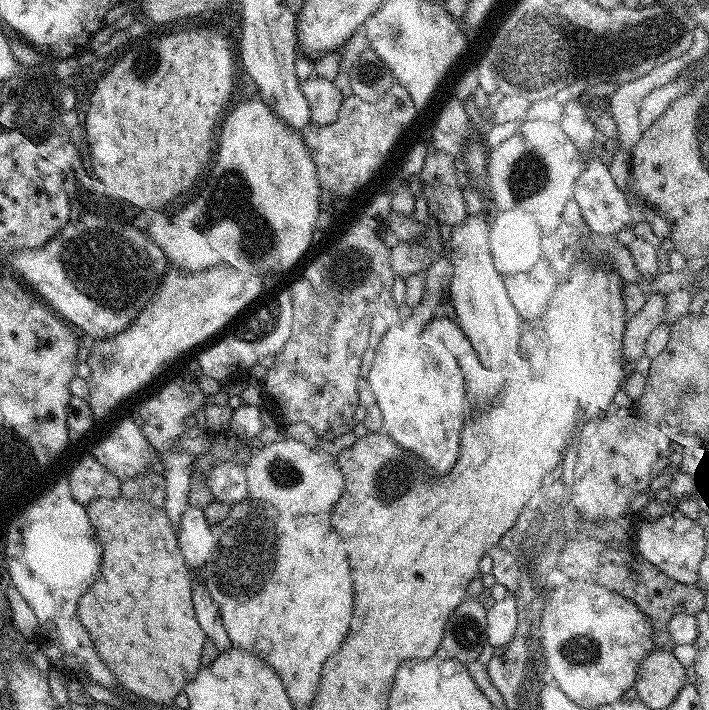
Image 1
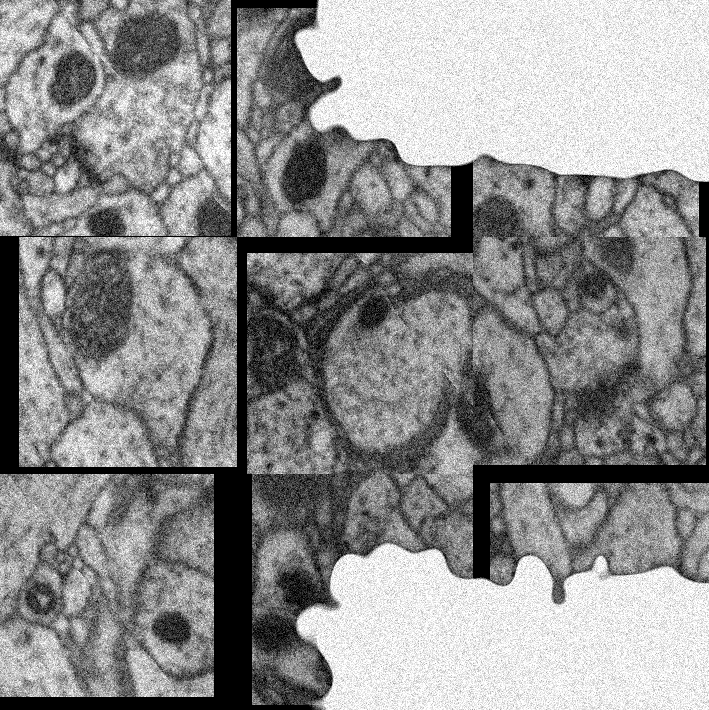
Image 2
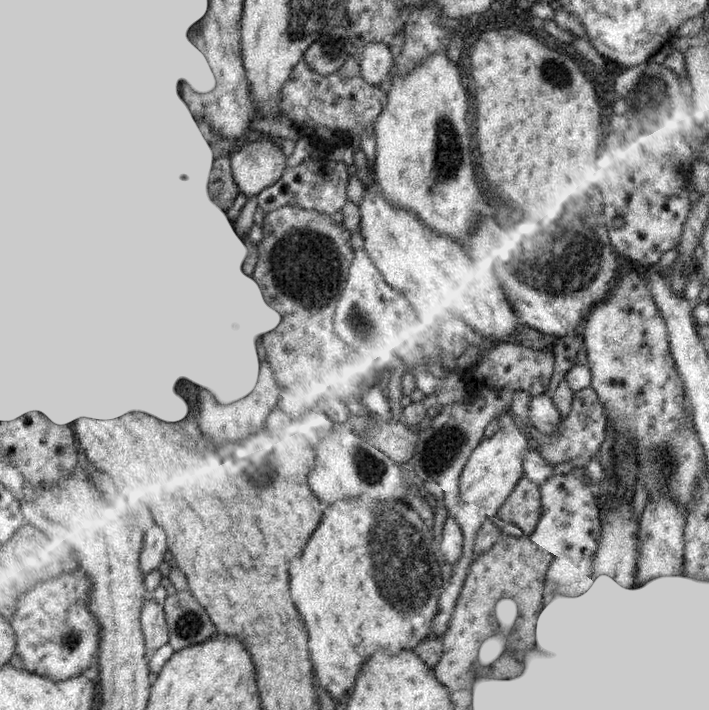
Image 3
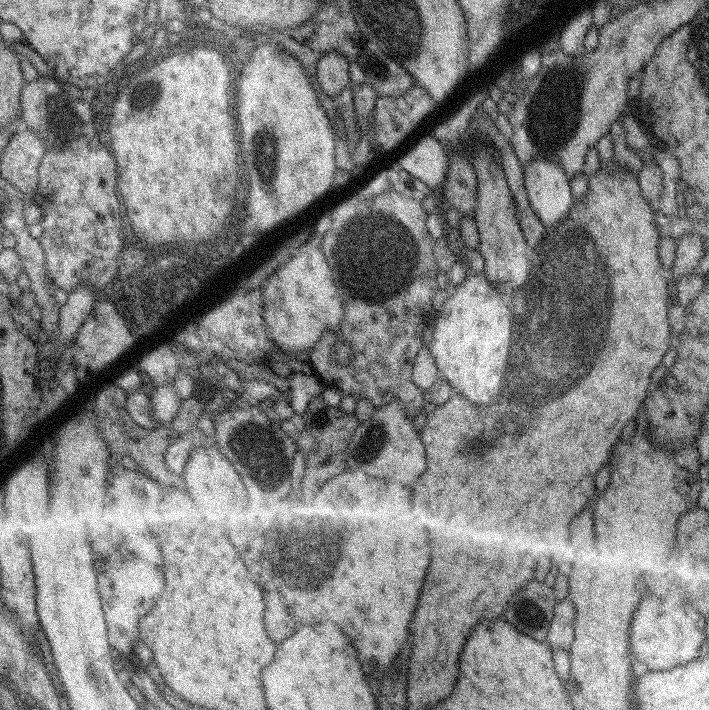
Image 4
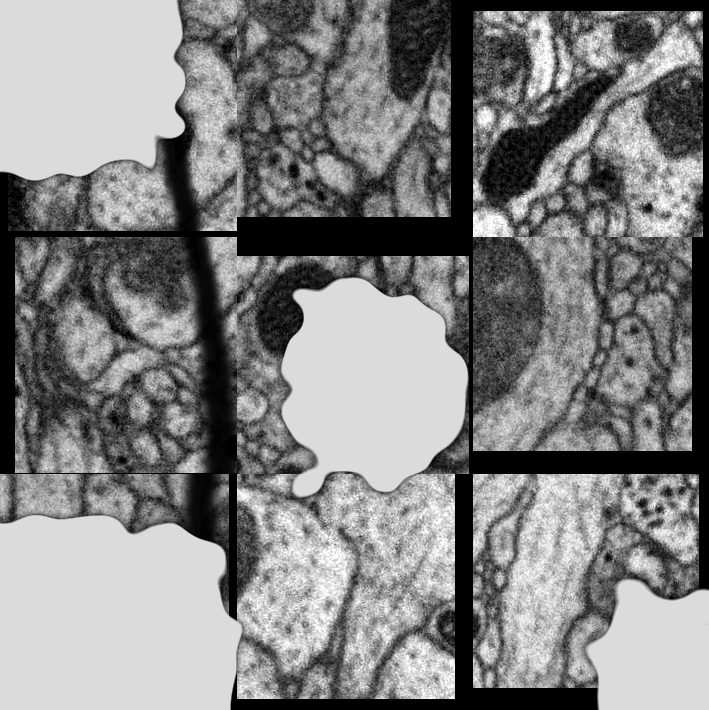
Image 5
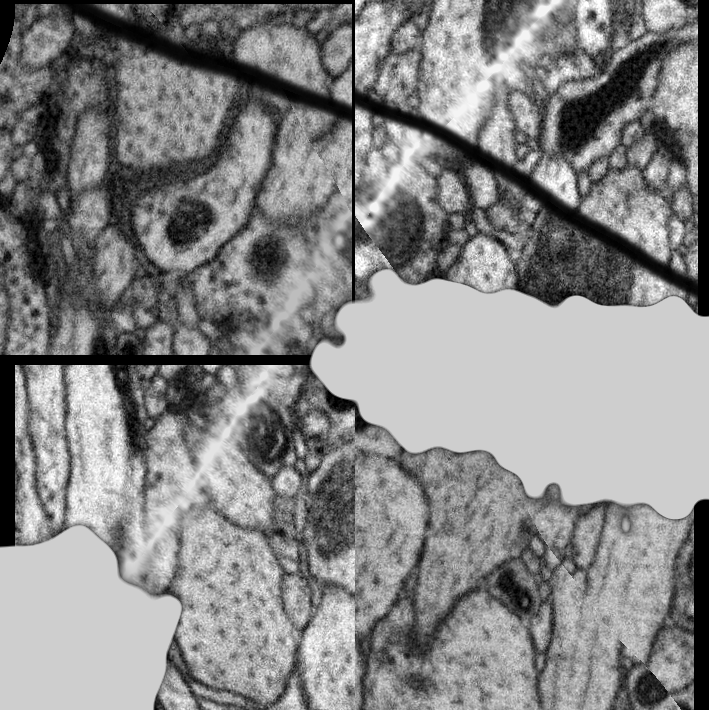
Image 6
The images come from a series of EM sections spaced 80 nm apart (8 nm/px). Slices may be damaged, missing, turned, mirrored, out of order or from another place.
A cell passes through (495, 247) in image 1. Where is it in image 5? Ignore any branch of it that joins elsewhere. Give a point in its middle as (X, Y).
(489, 235)

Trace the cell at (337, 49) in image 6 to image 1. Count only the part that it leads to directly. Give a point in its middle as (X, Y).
(324, 98)

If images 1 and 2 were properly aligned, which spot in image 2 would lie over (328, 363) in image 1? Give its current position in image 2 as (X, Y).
(140, 120)

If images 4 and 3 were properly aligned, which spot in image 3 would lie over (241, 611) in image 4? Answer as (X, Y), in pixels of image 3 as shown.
(468, 631)

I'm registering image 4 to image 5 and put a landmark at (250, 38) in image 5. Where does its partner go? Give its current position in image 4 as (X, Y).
(359, 53)

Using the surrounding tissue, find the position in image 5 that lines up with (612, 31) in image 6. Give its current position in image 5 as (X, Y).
(556, 69)

